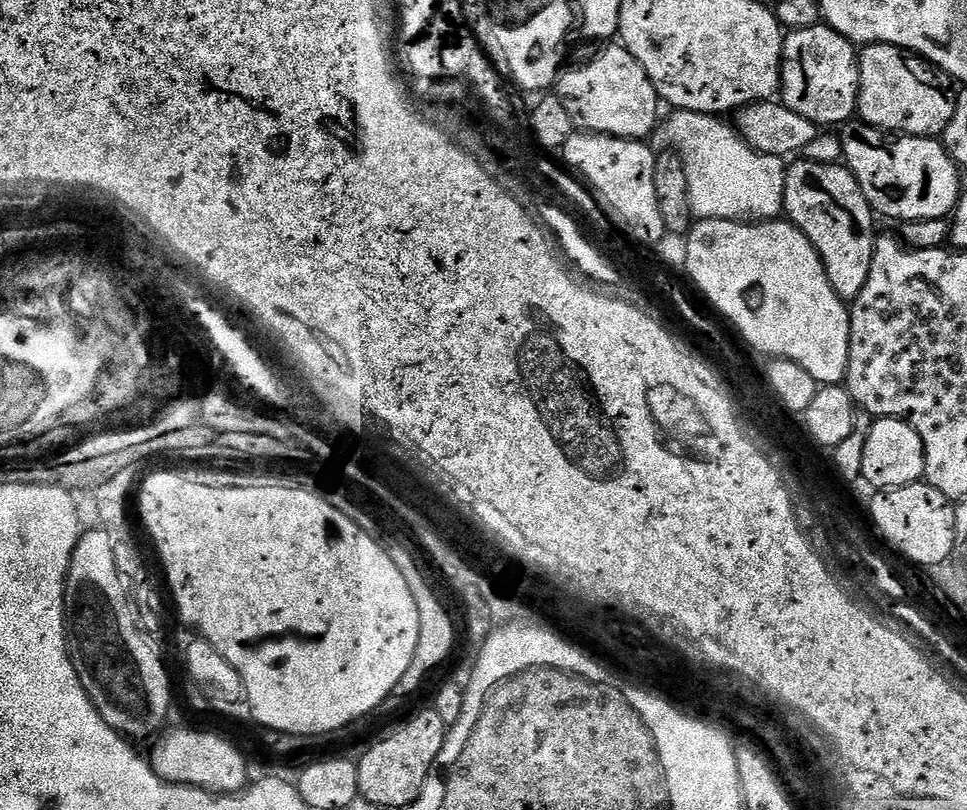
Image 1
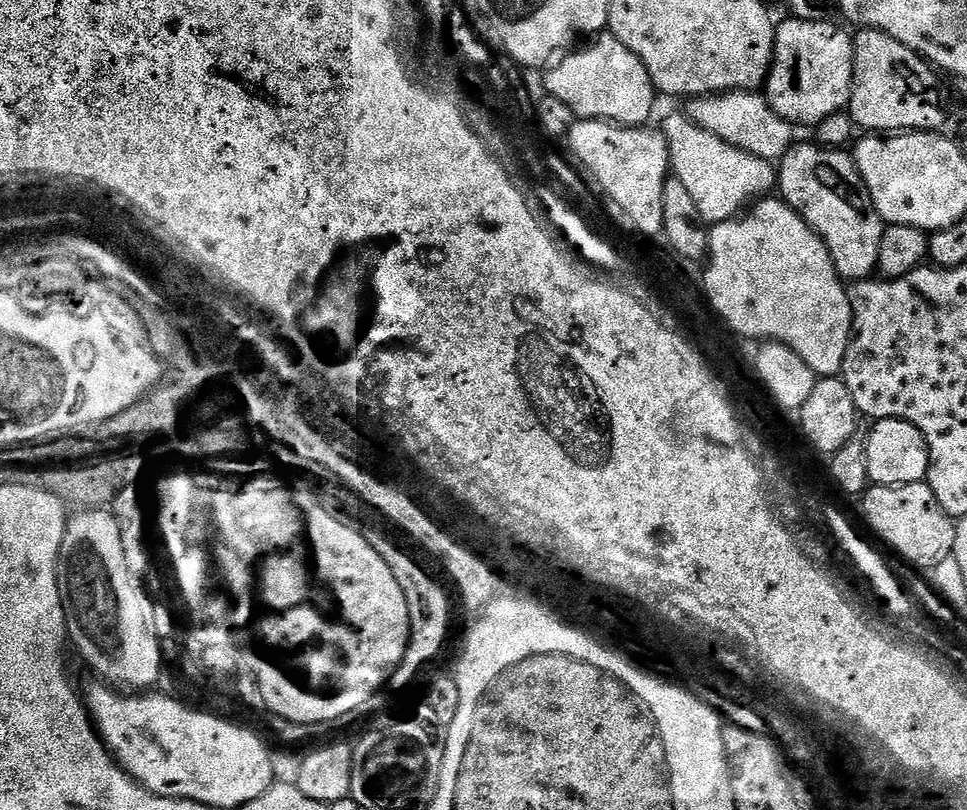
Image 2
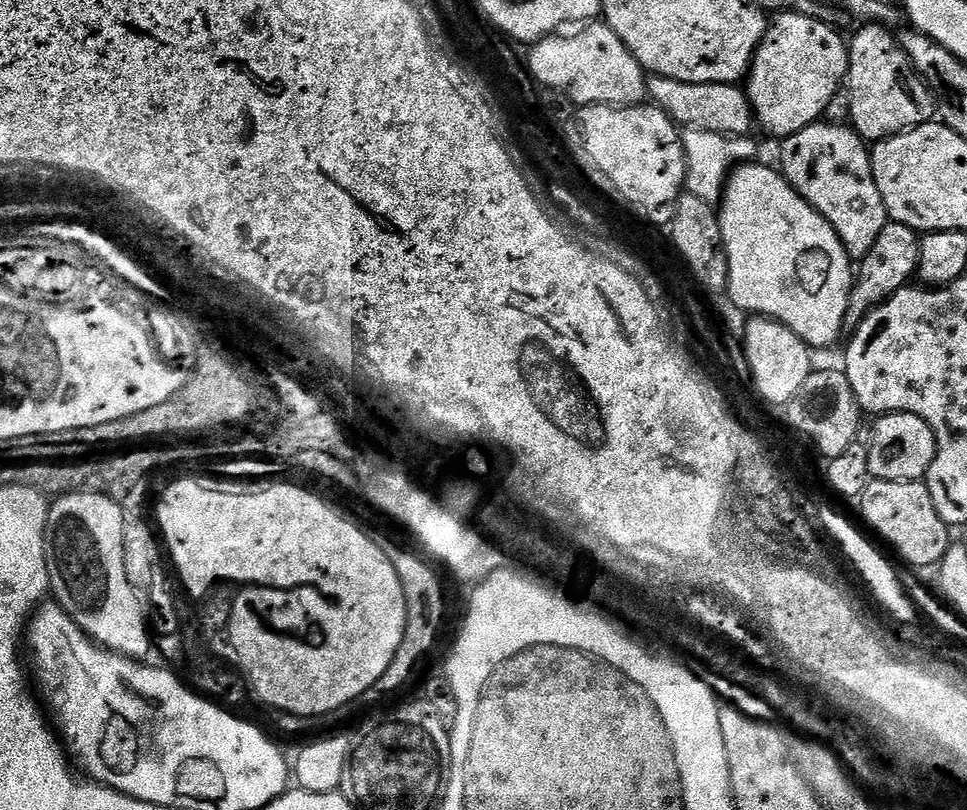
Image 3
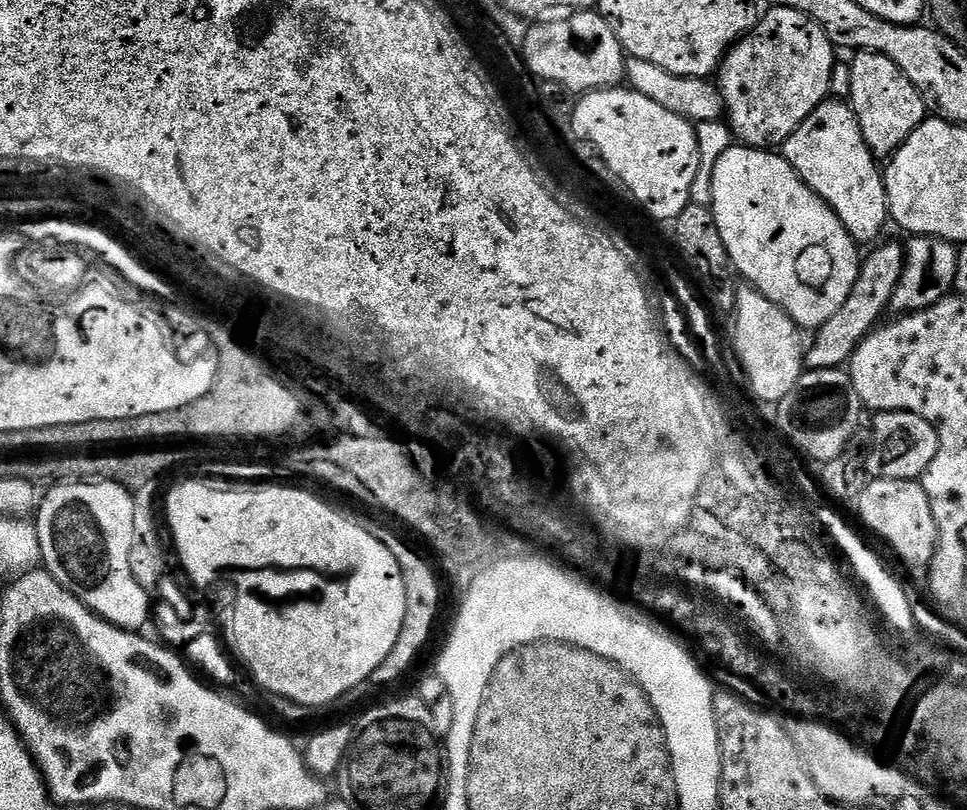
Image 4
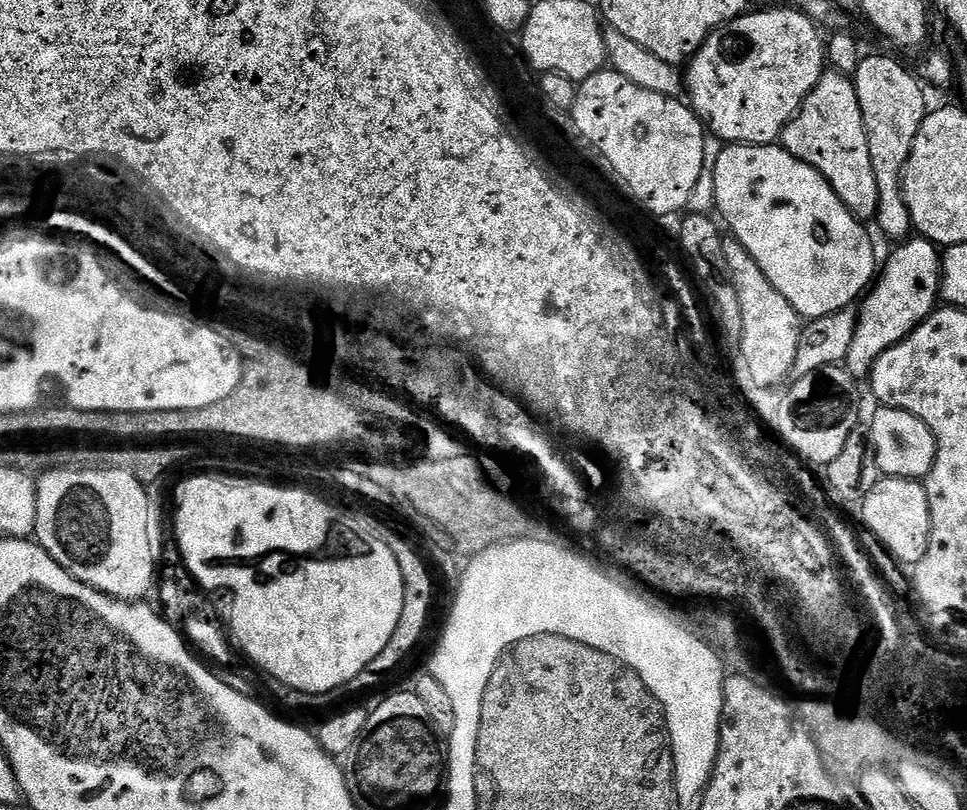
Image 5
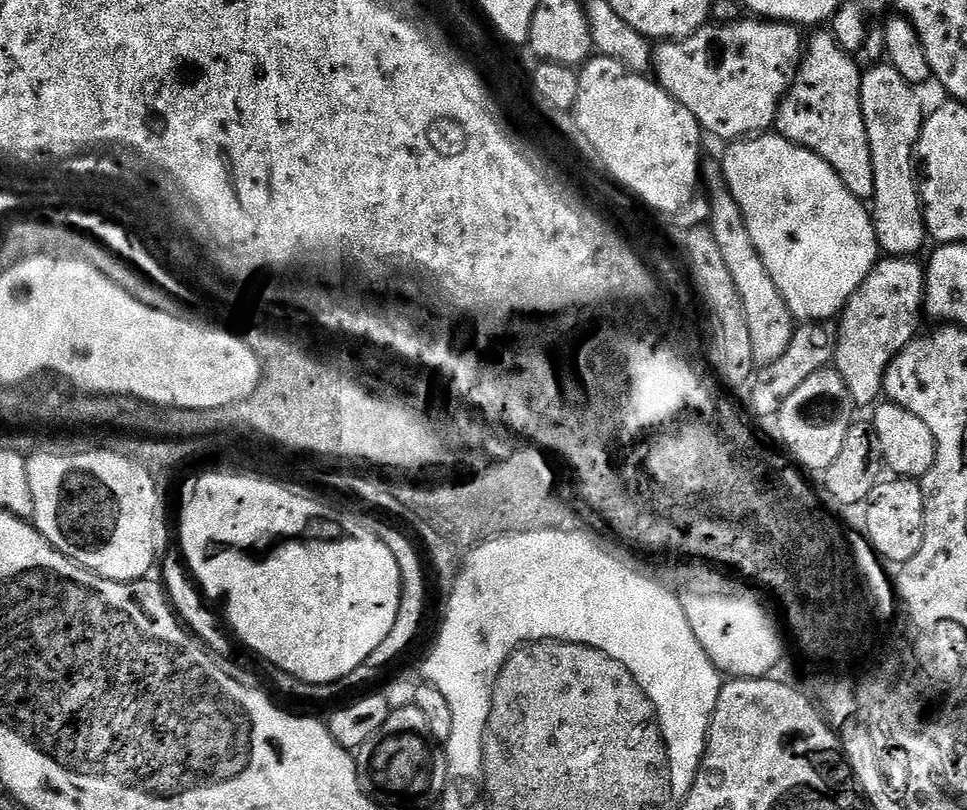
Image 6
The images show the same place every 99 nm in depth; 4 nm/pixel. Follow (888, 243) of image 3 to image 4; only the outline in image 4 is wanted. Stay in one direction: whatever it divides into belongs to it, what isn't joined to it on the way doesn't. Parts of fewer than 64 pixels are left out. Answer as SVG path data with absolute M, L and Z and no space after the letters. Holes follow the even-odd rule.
M877 243L871 249L873 252L869 256L867 253L861 259L860 273L854 282L854 290L850 290L850 298L846 298L846 302L838 306L834 318L830 318L830 322L826 322L821 328L815 329L816 344L809 343L806 348L806 364L809 369L843 369L851 361L860 343L868 337L868 333L881 323L880 315L889 311L894 290L898 290L898 278L902 278L905 245L884 243Z

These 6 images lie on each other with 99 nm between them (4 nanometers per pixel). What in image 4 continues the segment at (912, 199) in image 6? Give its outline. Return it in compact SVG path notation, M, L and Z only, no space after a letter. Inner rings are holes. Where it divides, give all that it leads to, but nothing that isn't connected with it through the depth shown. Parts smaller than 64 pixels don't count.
M858 52L851 57L850 63L850 103L858 118L858 126L862 126L862 138L866 138L866 146L873 156L891 157L926 119L924 99L918 94L914 82L910 82L910 78L882 54Z

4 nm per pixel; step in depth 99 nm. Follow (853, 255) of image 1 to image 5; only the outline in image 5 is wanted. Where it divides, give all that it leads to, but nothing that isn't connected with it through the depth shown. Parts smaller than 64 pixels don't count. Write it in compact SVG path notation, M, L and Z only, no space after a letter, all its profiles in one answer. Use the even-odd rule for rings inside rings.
M825 71L824 76L810 90L798 114L784 127L779 143L794 158L814 166L826 182L838 194L838 198L862 222L873 219L878 210L878 182L874 182L874 166L870 166L870 146L866 142L866 126L862 122L862 106L858 106L858 94L852 76L843 76L840 72Z

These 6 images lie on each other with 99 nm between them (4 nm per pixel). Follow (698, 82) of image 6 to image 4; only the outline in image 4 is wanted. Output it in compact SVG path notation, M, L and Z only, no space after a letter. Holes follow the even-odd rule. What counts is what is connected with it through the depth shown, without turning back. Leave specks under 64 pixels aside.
M789 8L767 9L768 13L761 15L756 21L756 27L737 40L724 54L724 59L718 65L718 87L720 97L724 99L726 123L732 130L732 135L741 145L765 150L779 149L802 126L810 114L823 100L829 99L830 78L834 66L838 63L837 49L833 48L830 38L806 14Z

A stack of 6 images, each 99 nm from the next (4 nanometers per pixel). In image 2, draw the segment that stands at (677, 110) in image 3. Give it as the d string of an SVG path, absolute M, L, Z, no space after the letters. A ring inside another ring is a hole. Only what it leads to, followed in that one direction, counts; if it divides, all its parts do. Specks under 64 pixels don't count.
M718 92L714 96L693 96L687 101L686 114L702 130L722 138L730 146L763 160L778 162L792 149L794 126L783 120L768 105L767 95L754 92Z

